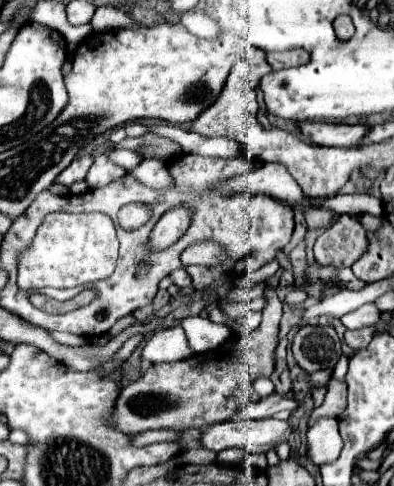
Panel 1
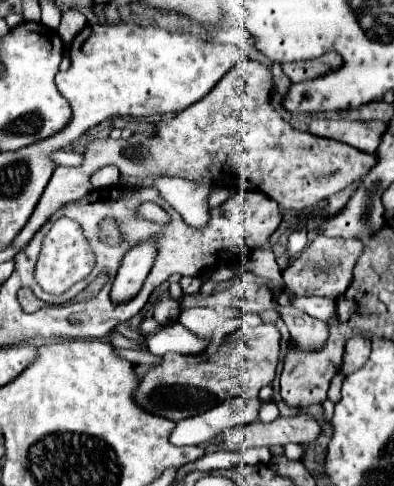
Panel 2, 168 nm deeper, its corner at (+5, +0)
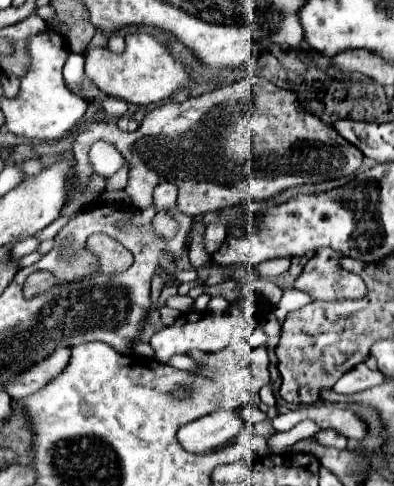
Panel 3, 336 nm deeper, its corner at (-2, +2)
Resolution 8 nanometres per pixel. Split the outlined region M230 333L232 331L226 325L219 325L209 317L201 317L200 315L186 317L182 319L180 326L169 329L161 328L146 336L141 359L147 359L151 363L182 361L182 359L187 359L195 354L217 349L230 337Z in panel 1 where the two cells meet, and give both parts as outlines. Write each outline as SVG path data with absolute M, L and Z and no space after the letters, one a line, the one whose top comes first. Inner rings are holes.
M200 315L182 319L180 326L184 329L188 344L195 354L217 349L232 333L226 325L219 325L209 317L201 317Z
M181 326L161 328L146 336L141 359L151 363L182 361L195 355Z

